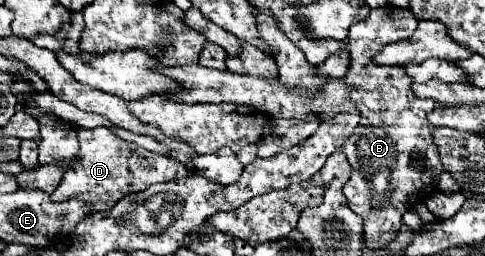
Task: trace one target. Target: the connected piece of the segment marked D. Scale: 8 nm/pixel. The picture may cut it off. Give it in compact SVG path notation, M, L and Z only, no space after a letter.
M80 128L78 140L80 140L80 152L76 156L78 160L74 160L72 168L64 174L60 186L50 196L54 202L64 202L72 198L82 200L88 204L86 212L90 214L112 208L112 204L122 200L126 194L140 192L152 184L188 176L188 170L178 160L152 154L138 144L118 138L108 128L92 128L92 130Z

